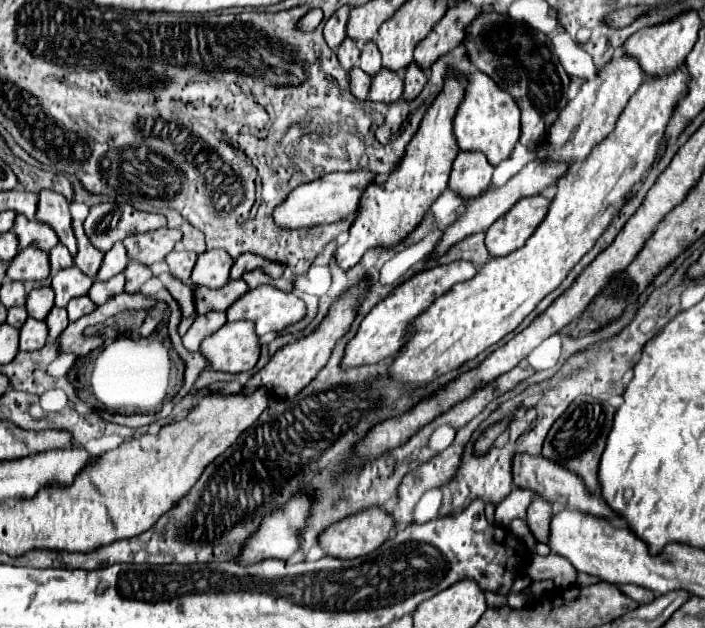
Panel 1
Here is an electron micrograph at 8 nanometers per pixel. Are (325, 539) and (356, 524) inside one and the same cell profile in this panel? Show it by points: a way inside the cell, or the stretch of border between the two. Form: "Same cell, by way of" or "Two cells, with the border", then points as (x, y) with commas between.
Same cell, by way of (341, 540)

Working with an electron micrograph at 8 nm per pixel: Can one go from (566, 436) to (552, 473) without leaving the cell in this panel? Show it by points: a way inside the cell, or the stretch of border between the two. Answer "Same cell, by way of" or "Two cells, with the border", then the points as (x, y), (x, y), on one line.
Two cells, with the border (541, 455), (563, 466), (566, 470), (571, 470), (574, 474), (577, 474), (582, 479), (585, 489), (589, 493), (594, 494)

